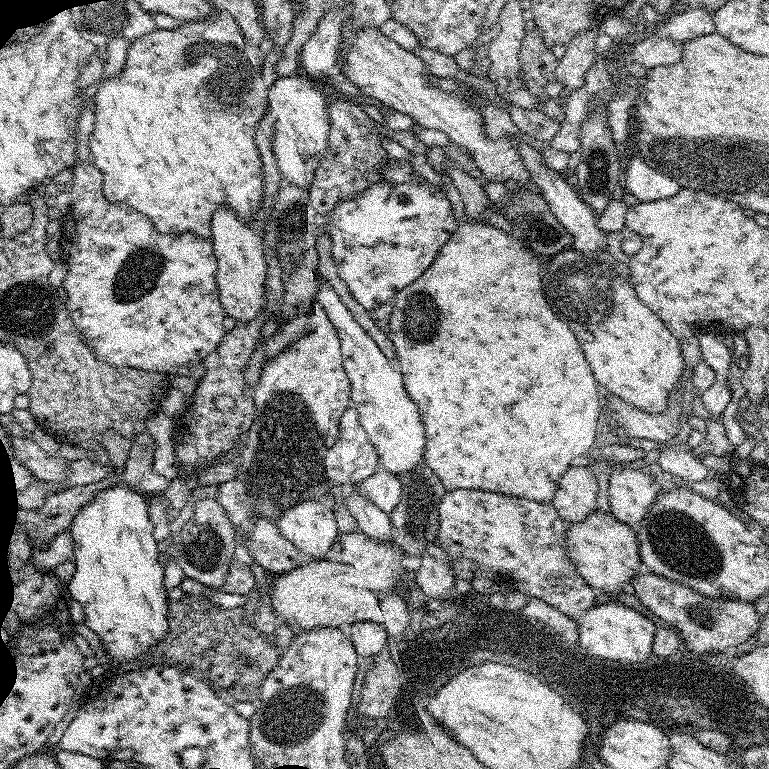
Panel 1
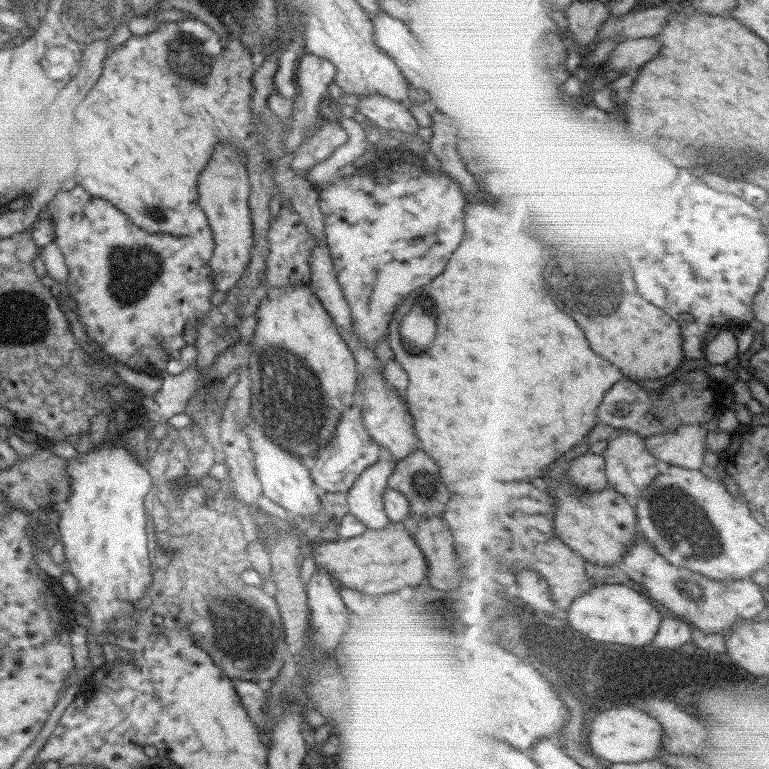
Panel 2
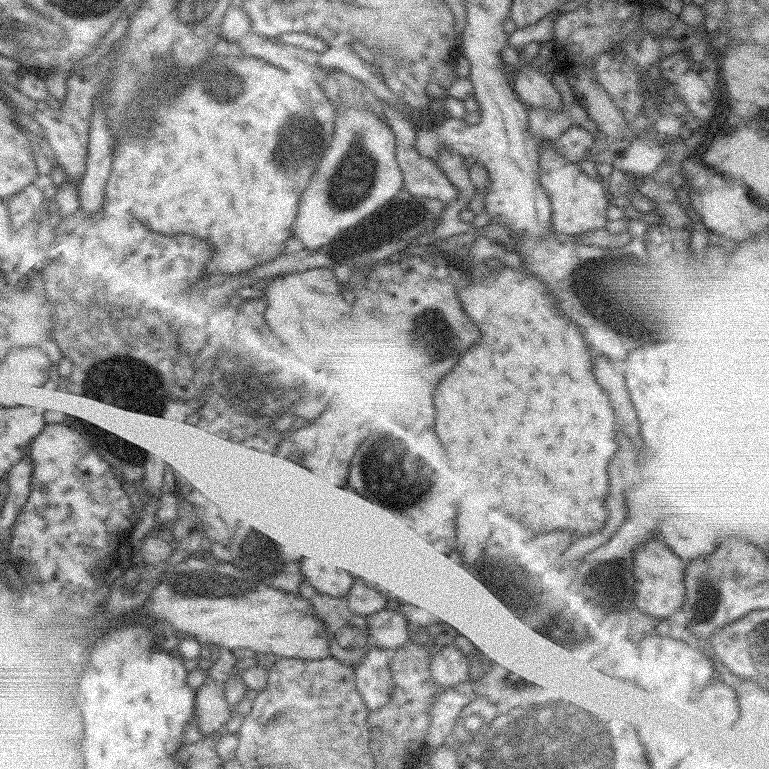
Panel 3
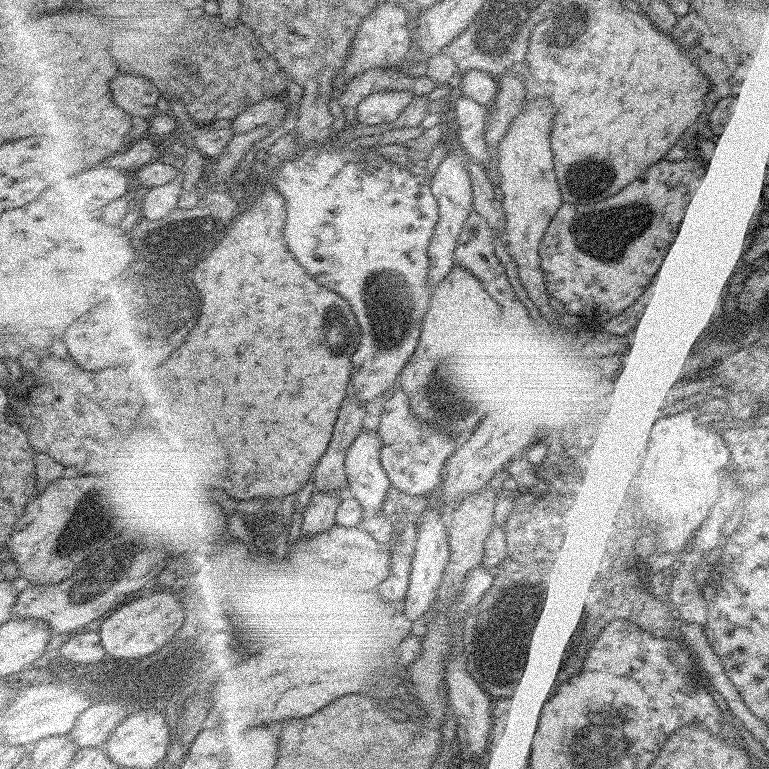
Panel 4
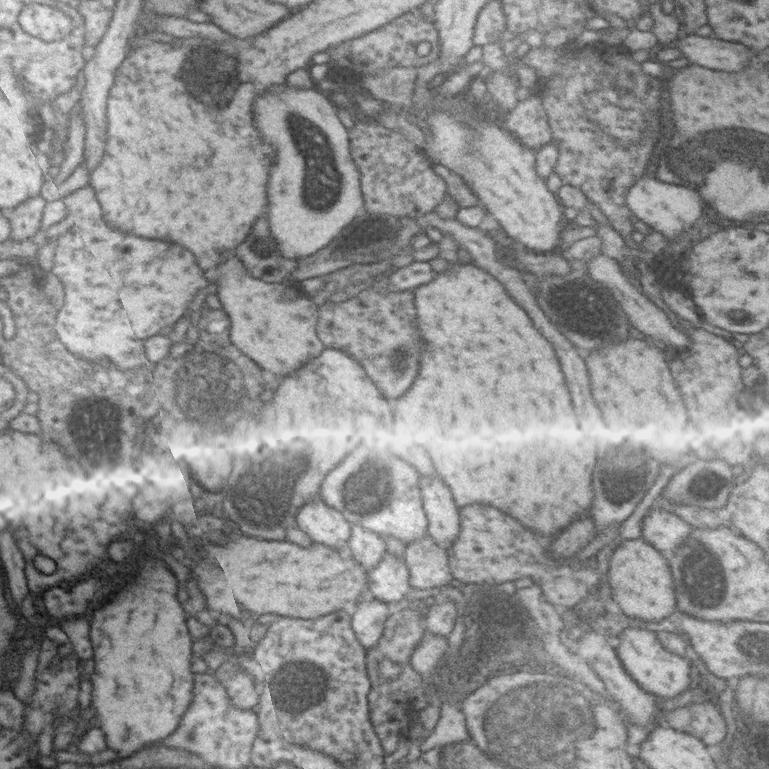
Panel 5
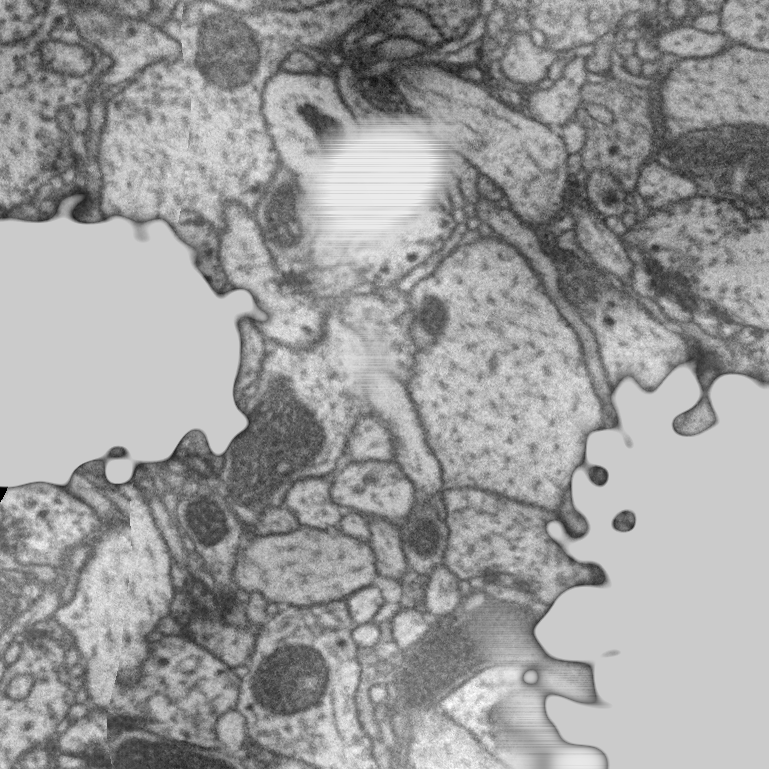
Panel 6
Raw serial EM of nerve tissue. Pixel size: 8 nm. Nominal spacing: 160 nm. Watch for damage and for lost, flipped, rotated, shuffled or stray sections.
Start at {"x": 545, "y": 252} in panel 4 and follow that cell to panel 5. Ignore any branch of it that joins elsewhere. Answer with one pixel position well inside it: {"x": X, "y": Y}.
{"x": 116, "y": 309}

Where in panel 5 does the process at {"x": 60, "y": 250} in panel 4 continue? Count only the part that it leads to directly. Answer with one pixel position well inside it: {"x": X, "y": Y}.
{"x": 741, "y": 279}

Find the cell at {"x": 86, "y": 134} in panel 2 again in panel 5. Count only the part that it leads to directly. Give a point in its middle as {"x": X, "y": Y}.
{"x": 182, "y": 162}

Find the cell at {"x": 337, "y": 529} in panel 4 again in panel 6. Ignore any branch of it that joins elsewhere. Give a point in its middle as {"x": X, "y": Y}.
{"x": 308, "y": 568}

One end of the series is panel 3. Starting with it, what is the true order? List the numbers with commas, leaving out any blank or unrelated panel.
3, 5, 6, 1, 2, 4

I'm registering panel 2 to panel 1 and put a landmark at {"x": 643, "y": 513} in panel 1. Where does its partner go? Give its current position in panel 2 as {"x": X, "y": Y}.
{"x": 650, "y": 503}

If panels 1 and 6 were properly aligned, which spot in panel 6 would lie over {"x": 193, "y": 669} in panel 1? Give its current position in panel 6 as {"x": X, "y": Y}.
{"x": 190, "y": 633}

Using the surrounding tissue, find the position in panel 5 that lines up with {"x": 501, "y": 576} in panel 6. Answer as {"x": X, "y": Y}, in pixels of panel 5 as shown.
{"x": 506, "y": 582}

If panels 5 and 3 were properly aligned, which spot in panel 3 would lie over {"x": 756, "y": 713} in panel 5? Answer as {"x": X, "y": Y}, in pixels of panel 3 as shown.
{"x": 760, "y": 701}

